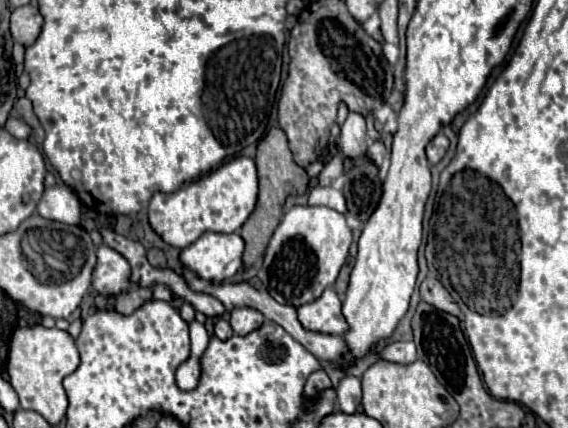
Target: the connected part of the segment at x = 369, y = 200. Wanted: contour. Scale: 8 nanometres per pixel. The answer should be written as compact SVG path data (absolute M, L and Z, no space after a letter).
M367 155L343 157L345 175L351 179L349 189L343 189L347 199L347 215L359 219L363 225L373 215L381 201L381 181L379 169L369 161Z

